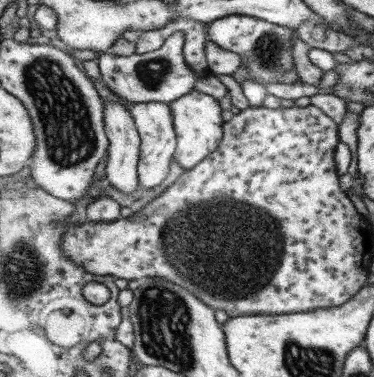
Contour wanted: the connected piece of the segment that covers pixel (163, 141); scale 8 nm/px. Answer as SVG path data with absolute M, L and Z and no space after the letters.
M155 101L134 104L130 111L136 120L142 138L139 164L140 186L141 188L152 189L159 186L167 178L171 163L175 161L178 136L172 105Z

